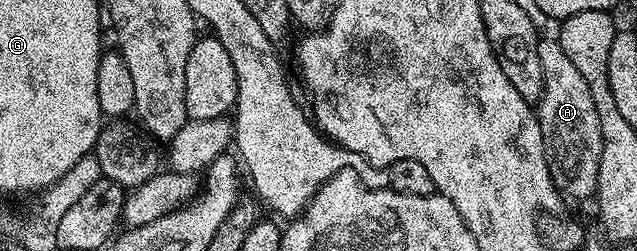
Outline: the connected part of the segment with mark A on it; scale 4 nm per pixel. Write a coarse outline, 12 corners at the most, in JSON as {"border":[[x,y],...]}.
{"border":[[541,40],[535,106],[556,187],[591,198],[602,127],[559,40]]}

